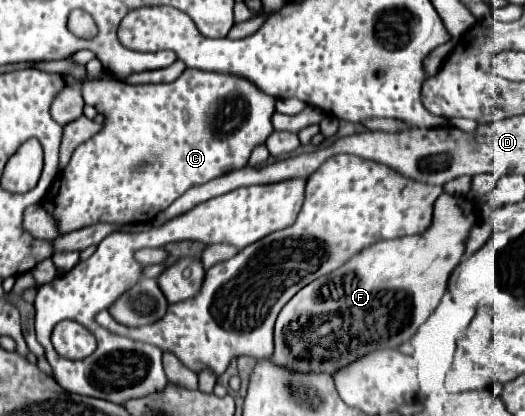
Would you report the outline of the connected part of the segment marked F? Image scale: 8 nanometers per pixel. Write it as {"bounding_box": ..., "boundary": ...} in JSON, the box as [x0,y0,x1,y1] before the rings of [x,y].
{"bounding_box":[272,194,477,374],"boundary":[[[440,194],[434,202],[432,210],[432,224],[424,230],[424,234],[394,238],[394,240],[382,240],[376,244],[370,244],[356,256],[352,256],[346,264],[342,264],[338,270],[316,278],[308,286],[304,286],[280,312],[276,320],[276,332],[274,332],[274,354],[272,360],[276,364],[284,364],[292,370],[304,372],[304,370],[322,370],[328,374],[334,374],[342,366],[348,366],[350,362],[358,360],[360,356],[376,350],[376,348],[398,348],[402,342],[408,342],[414,332],[428,320],[432,312],[432,300],[440,296],[440,292],[446,292],[448,276],[458,266],[470,228],[477,223],[475,206],[471,200],[464,200],[464,210],[456,196]]]}

